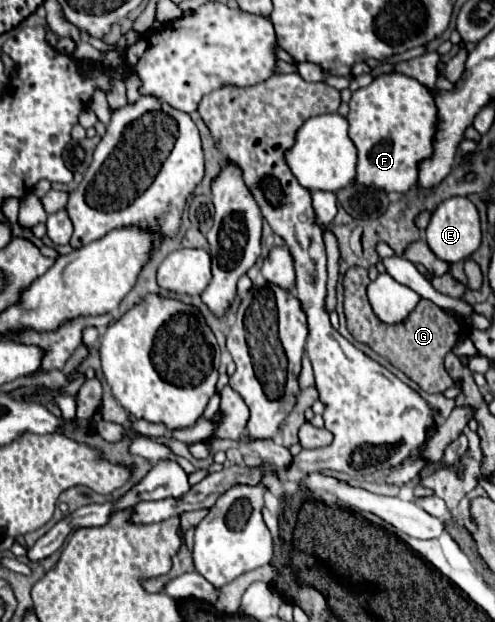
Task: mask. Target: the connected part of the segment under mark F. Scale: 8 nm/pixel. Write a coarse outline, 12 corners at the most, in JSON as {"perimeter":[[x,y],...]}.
{"perimeter":[[385,73],[349,101],[357,181],[417,185],[433,155],[433,93]]}

